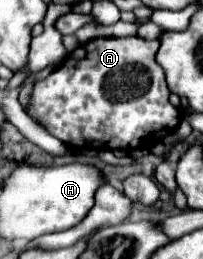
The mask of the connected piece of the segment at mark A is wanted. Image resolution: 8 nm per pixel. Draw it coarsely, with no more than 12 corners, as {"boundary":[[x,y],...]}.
{"boundary":[[158,40],[80,44],[24,110],[72,148],[152,148],[182,118]]}

